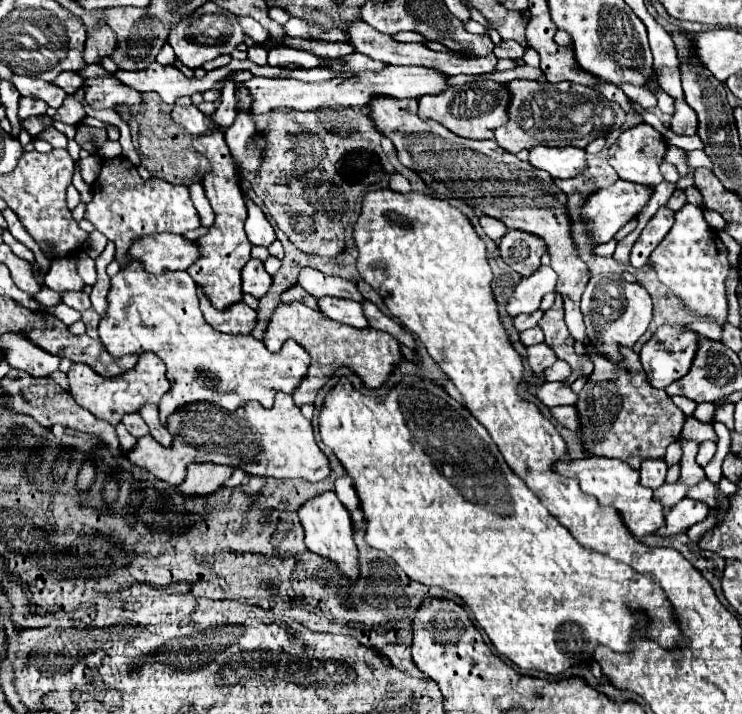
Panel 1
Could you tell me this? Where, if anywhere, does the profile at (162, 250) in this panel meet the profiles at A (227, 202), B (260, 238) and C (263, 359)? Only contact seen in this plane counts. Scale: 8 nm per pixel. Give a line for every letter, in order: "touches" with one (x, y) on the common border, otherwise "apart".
A: touches (196, 257)
B: apart
C: touches (154, 273)

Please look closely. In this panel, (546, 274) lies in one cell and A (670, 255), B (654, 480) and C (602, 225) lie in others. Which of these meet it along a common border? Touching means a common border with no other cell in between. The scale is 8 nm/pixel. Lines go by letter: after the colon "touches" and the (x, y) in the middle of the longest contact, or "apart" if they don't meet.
A: apart
B: apart
C: apart

